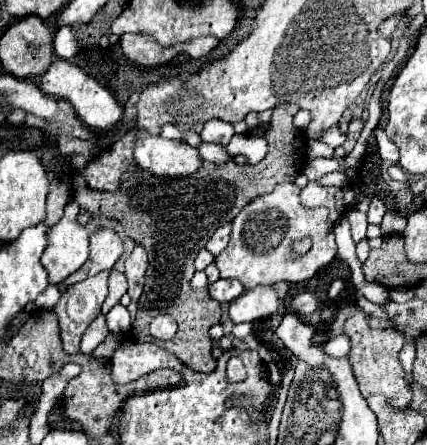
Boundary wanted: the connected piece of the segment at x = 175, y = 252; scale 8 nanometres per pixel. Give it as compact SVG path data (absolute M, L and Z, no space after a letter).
M282 103L274 107L274 113L270 117L270 127L264 133L264 137L268 139L268 155L256 163L256 165L236 165L234 159L226 161L226 163L204 163L200 167L200 173L196 173L196 177L184 177L180 181L160 181L158 177L152 177L150 173L144 173L144 169L132 169L132 173L124 175L122 187L116 193L100 193L100 191L92 191L84 185L82 181L82 169L84 163L88 163L94 155L96 149L92 147L90 141L82 141L76 137L68 137L68 135L56 135L58 137L58 147L62 155L72 155L72 165L76 169L76 193L74 199L78 201L78 205L88 211L88 213L96 213L96 215L104 215L108 219L118 221L124 227L124 233L134 239L136 243L140 243L150 257L150 267L148 267L148 279L146 279L146 287L144 293L138 301L138 315L132 323L132 335L136 341L154 341L154 337L150 337L150 321L154 319L154 315L172 315L178 323L178 333L176 337L170 341L170 351L174 351L188 367L200 371L200 373L212 373L216 369L216 359L212 357L212 341L208 337L208 329L216 323L220 323L220 305L216 301L212 301L212 297L208 295L208 289L192 289L190 287L190 279L194 275L194 259L198 255L198 251L206 245L206 241L212 237L212 233L224 225L230 223L244 205L248 205L248 201L252 201L254 197L272 191L272 187L276 183L282 181L294 181L296 175L302 171L304 163L306 163L306 139L304 133L300 129L294 127L294 115L298 111L296 103Z

